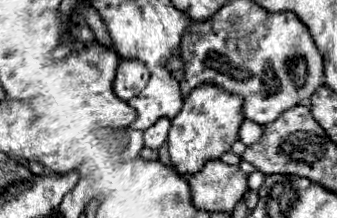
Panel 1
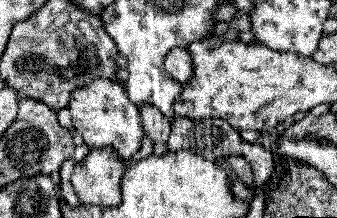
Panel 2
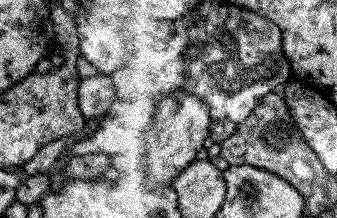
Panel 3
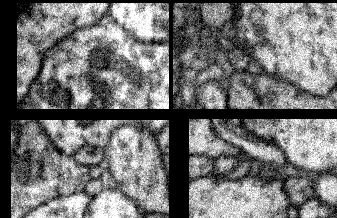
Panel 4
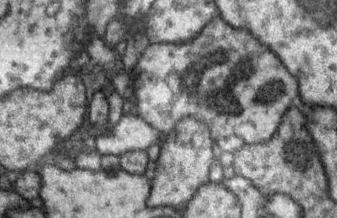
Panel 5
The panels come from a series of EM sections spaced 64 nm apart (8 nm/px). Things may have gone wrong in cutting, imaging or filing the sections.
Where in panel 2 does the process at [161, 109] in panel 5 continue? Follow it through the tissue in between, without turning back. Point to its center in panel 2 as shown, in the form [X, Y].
[46, 59]

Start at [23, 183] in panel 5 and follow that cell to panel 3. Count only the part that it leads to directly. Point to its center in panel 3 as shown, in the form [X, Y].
[29, 193]

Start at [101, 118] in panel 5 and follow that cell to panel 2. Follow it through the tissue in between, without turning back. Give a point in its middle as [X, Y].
[177, 64]

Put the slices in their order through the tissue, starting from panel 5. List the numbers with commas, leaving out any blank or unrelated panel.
5, 4, 3, 1, 2

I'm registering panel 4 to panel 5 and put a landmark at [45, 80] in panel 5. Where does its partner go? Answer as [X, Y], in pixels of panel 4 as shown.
[268, 78]

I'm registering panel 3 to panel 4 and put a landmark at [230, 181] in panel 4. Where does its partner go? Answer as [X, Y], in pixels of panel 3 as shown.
[94, 180]

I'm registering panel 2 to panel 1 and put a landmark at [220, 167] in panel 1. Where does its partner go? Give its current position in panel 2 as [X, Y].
[91, 162]

